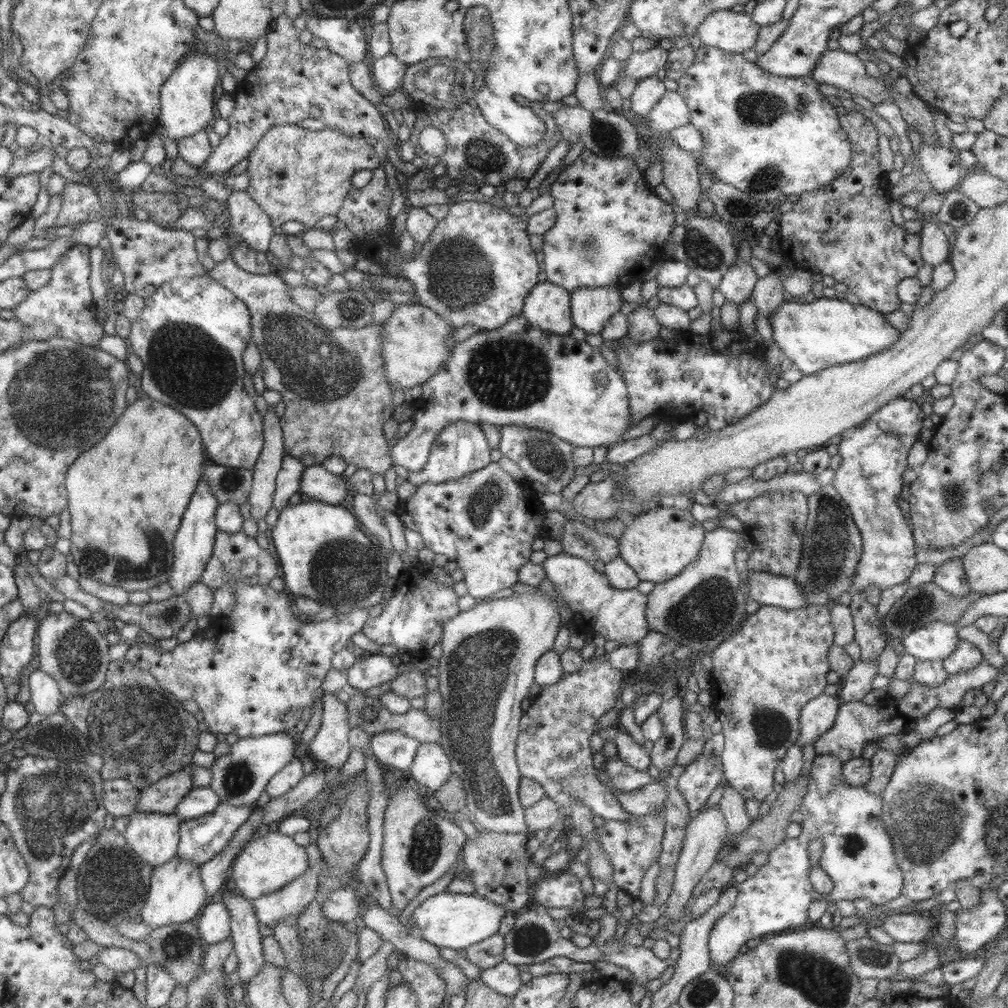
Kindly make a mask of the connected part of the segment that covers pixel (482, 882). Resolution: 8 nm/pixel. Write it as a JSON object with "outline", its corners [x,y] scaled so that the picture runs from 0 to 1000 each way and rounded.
{"outline":[[[475,826],[472,833],[463,832],[459,839],[456,867],[464,866],[473,889],[491,895],[504,905],[516,905],[526,900],[527,876],[521,870],[520,860],[534,843],[534,834],[529,827]]]}

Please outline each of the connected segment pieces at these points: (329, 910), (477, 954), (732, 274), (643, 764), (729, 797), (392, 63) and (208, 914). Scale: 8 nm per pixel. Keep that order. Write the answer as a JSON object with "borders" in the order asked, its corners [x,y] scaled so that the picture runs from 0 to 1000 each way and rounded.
{"borders":[[[[344,880],[337,881],[331,885],[327,885],[318,896],[318,907],[324,913],[332,913],[332,915],[346,916],[354,915],[361,901],[360,890],[354,891],[355,886],[350,885]]],[[[494,926],[463,938],[463,952],[475,961],[485,960],[500,954],[500,930]]],[[[729,254],[727,262],[719,268],[710,287],[715,290],[720,300],[730,303],[737,302],[745,294],[751,274],[745,267],[743,260],[739,260],[733,254]]],[[[612,719],[600,721],[593,724],[593,729],[600,734],[608,734],[611,741],[611,750],[620,758],[627,760],[630,764],[641,765],[646,758],[645,750],[641,743],[630,737],[622,726],[613,722]]],[[[725,779],[717,781],[712,802],[718,813],[721,827],[734,827],[734,824],[741,821],[747,814],[741,811],[739,794],[735,787],[727,783]]],[[[386,53],[378,58],[367,61],[369,79],[373,86],[380,92],[396,88],[398,77],[402,73],[403,63],[394,60],[390,54]]],[[[214,891],[204,896],[192,916],[203,938],[221,934],[228,929],[225,900]]]]}

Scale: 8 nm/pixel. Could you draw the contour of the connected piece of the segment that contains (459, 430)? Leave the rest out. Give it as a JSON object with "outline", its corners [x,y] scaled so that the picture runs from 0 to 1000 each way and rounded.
{"outline":[[[451,417],[451,419],[443,421],[443,423],[439,423],[439,427],[428,437],[424,459],[415,468],[406,467],[403,477],[410,481],[416,481],[420,479],[443,479],[444,477],[454,476],[486,460],[485,448],[486,445],[476,422],[461,419],[461,417]]]}

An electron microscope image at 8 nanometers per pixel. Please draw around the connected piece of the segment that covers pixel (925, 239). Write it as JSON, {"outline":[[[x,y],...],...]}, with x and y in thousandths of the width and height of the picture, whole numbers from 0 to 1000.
{"outline":[[[918,219],[911,233],[912,238],[914,238],[914,241],[912,241],[912,250],[914,250],[916,262],[922,262],[922,264],[928,265],[940,258],[941,242],[936,229],[930,225],[930,221]]]}

